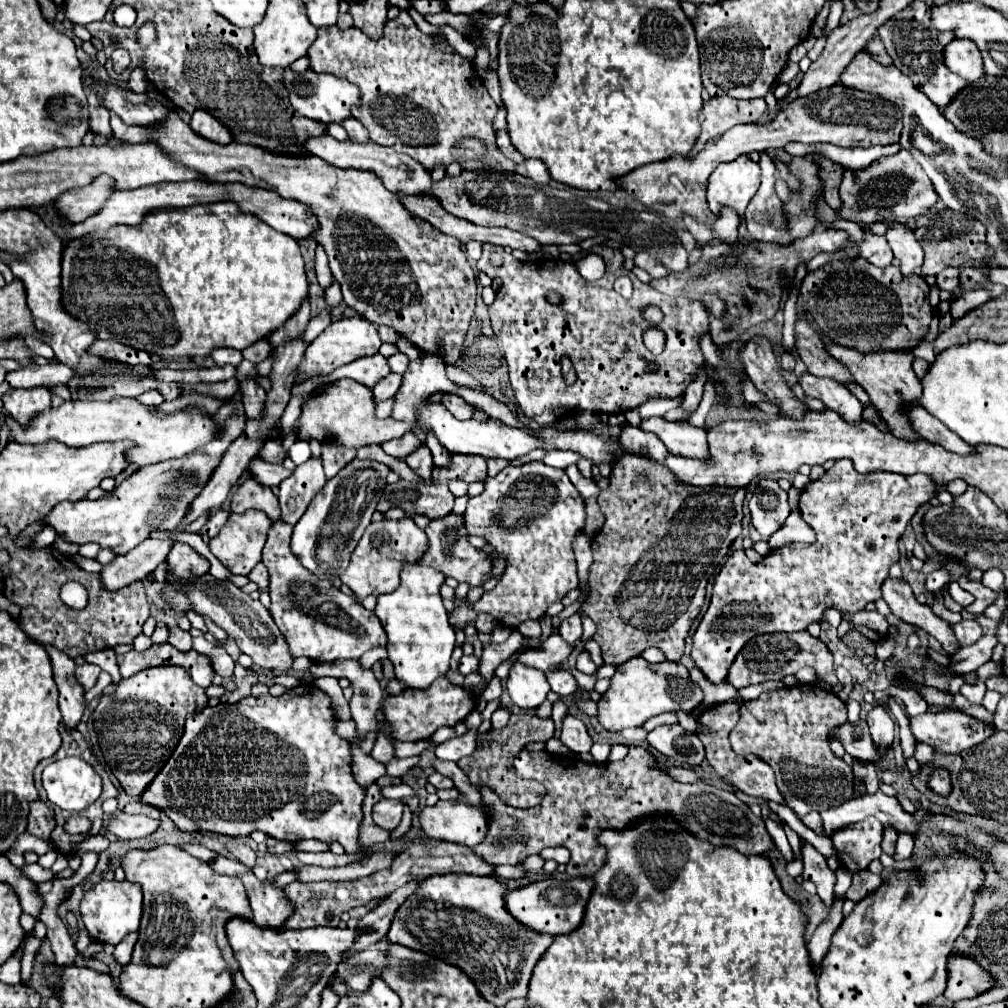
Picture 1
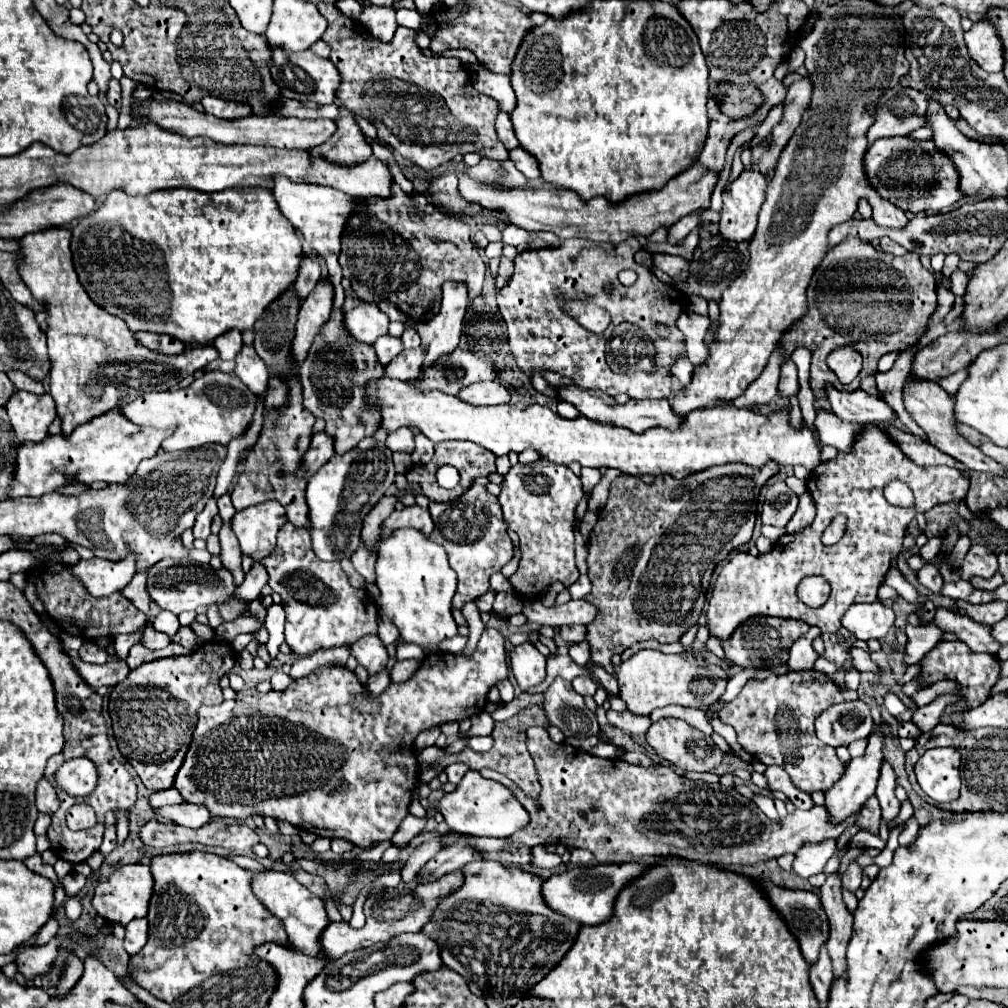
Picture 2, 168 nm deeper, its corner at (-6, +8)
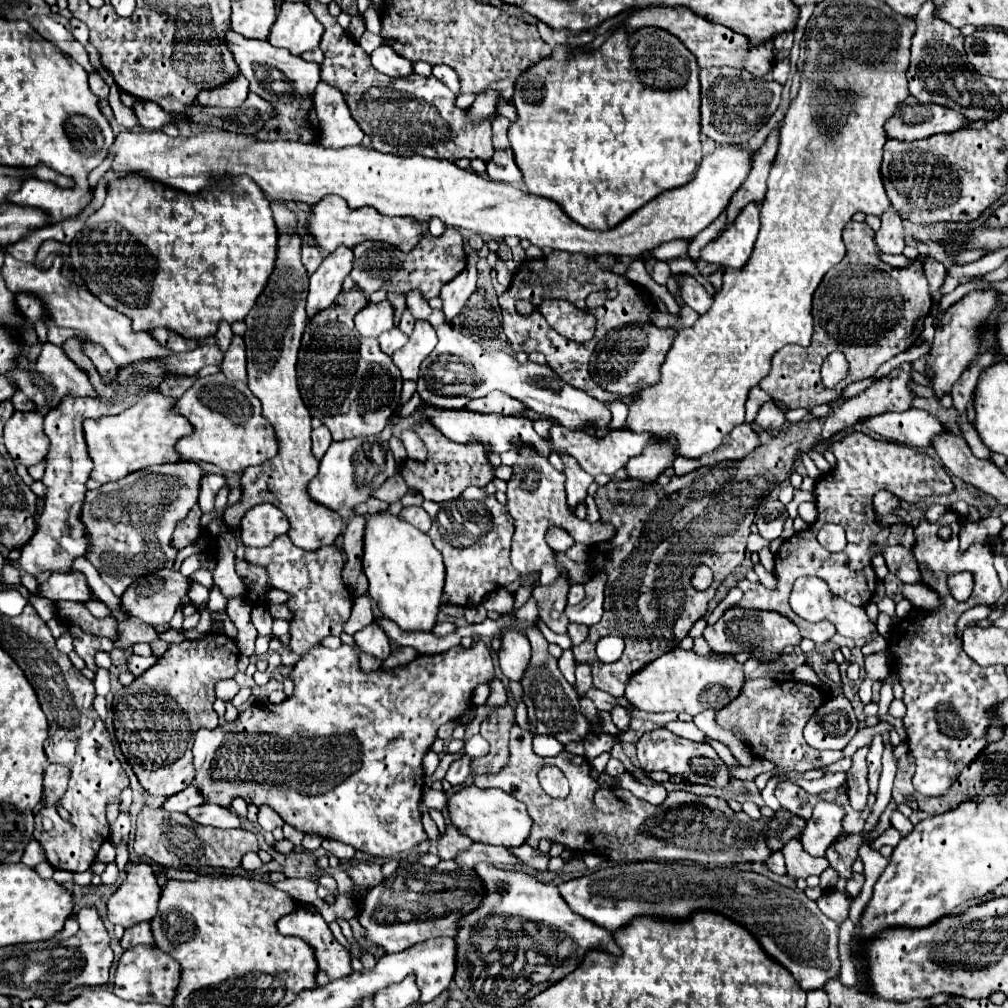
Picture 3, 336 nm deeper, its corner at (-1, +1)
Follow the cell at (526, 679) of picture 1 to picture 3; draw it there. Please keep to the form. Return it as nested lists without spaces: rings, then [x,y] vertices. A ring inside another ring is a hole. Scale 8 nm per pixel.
[[[515,628],[505,630],[501,640],[503,640],[503,646],[499,650],[501,670],[509,680],[521,682],[525,676],[525,670],[529,668],[529,662],[531,662],[529,640]]]

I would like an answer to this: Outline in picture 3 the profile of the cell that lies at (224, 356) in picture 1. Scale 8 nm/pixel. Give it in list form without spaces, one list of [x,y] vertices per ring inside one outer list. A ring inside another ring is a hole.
[[[221,324],[221,328],[217,330],[217,336],[215,336],[215,342],[217,342],[217,346],[219,346],[221,352],[227,352],[227,350],[229,350],[231,338],[233,338],[231,326],[229,326],[229,324]]]

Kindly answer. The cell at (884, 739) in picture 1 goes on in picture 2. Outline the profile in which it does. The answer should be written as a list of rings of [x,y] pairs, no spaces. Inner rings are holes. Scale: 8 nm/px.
[[[878,727],[870,737],[868,737],[868,747],[866,747],[866,753],[858,759],[852,759],[848,765],[846,765],[846,773],[842,775],[840,781],[836,781],[836,785],[832,785],[828,791],[826,791],[826,801],[824,801],[824,807],[826,811],[830,811],[830,823],[832,825],[840,825],[842,821],[846,821],[850,815],[858,813],[860,807],[864,805],[864,801],[874,795],[874,789],[876,789],[876,781],[878,781],[878,773],[880,773],[880,765],[882,765],[882,727]]]

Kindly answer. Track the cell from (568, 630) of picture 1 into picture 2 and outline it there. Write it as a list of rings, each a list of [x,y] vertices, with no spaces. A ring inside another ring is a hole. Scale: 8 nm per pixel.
[[[574,599],[554,607],[544,607],[538,601],[530,601],[530,603],[524,603],[522,613],[528,621],[538,625],[564,627],[564,625],[576,625],[576,623],[588,625],[590,621],[594,621],[598,609],[588,601],[574,601]]]

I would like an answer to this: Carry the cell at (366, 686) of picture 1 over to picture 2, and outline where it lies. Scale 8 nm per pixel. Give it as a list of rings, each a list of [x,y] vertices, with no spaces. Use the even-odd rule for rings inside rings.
[[[378,635],[362,637],[362,641],[356,641],[352,645],[352,655],[358,659],[360,665],[368,669],[370,675],[382,671],[388,663],[388,651]]]

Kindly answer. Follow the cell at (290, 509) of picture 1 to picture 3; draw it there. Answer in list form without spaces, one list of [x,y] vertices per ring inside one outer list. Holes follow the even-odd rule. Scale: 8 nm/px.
[[[319,426],[319,428],[315,428],[313,430],[313,456],[317,458],[317,460],[321,460],[323,458],[323,454],[327,452],[327,448],[331,446],[331,434],[329,434],[329,430],[325,428],[325,426]]]

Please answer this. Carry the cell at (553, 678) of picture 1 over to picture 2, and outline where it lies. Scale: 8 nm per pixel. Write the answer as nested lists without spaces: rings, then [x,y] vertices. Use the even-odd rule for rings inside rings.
[[[576,677],[572,681],[572,687],[580,695],[594,695],[596,693],[596,683],[590,677]]]

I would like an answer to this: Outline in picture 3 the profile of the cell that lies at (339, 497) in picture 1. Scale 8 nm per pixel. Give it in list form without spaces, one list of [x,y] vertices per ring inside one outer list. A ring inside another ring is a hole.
[[[379,436],[373,438],[349,438],[341,442],[333,442],[325,456],[321,458],[319,474],[309,482],[309,496],[317,504],[337,512],[347,524],[355,516],[355,506],[361,502],[367,502],[371,494],[395,472],[399,472],[399,466],[389,450],[389,444],[383,442]]]

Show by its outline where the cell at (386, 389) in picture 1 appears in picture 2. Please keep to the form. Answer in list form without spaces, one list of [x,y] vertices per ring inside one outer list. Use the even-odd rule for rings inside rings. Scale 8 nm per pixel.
[[[422,347],[404,349],[398,357],[394,357],[394,361],[390,361],[390,365],[386,365],[384,371],[386,377],[400,381],[418,379],[422,373]]]

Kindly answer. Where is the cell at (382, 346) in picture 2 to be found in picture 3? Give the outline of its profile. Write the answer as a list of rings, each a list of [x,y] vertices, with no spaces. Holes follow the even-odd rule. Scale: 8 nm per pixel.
[[[393,328],[393,330],[389,330],[389,332],[385,332],[385,334],[379,336],[379,344],[381,344],[381,350],[387,356],[393,356],[395,350],[399,350],[403,344],[407,344],[407,336],[401,330]]]

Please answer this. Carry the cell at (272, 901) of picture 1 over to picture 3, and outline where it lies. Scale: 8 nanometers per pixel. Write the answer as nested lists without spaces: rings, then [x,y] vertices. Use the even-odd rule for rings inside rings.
[[[297,902],[297,908],[277,922],[277,930],[283,936],[297,936],[297,938],[301,938],[303,942],[307,942],[313,948],[315,958],[317,958],[317,970],[319,970],[317,972],[317,984],[327,984],[329,980],[341,978],[341,976],[345,976],[345,974],[349,974],[353,970],[349,952],[335,940],[335,936],[331,934],[327,922],[323,920],[323,916],[317,912],[315,906]]]

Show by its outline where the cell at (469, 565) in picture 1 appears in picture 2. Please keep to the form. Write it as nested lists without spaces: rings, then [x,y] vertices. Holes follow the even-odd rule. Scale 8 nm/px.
[[[472,485],[464,495],[472,495],[472,501],[430,501],[428,507],[434,519],[434,531],[430,533],[430,539],[446,549],[450,567],[458,575],[458,589],[452,599],[452,605],[458,609],[466,601],[476,601],[480,595],[484,595],[490,589],[490,575],[500,571],[512,559],[512,541],[508,537],[508,525],[502,517],[498,497],[480,485]]]

